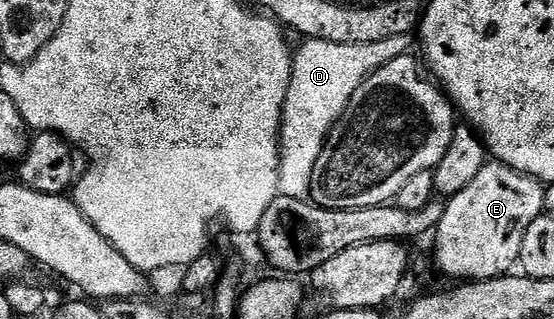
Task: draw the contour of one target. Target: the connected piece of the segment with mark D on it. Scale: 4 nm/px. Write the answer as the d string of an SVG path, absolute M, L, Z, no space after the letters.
M410 35L384 37L384 41L371 43L337 43L323 39L306 39L303 47L293 52L294 68L288 85L288 97L284 101L282 110L282 134L280 136L280 150L282 153L282 171L278 174L278 193L284 197L309 200L312 173L316 169L316 161L324 149L326 140L330 138L330 130L338 124L346 112L346 106L352 101L356 89L376 69L388 65L388 61L396 61L396 57L407 54L411 50Z

